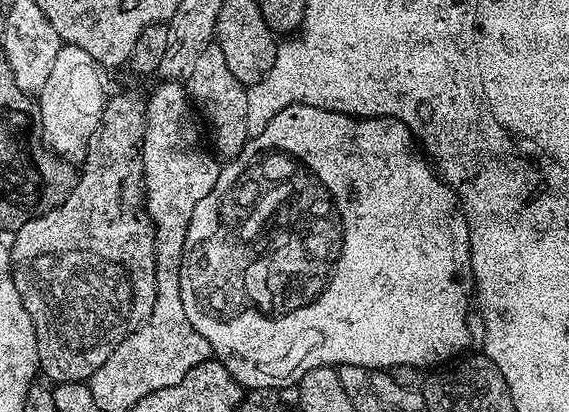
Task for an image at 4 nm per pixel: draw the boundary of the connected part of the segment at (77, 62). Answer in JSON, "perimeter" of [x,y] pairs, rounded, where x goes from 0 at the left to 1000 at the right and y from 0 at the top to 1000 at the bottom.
{"perimeter":[[[111,107],[100,126],[100,146],[93,146],[93,165],[86,165],[79,204],[69,216],[65,255],[77,347],[112,393],[139,398],[151,386],[153,352],[174,308],[178,272],[192,235],[181,180],[183,163],[163,146],[149,117]]]}

